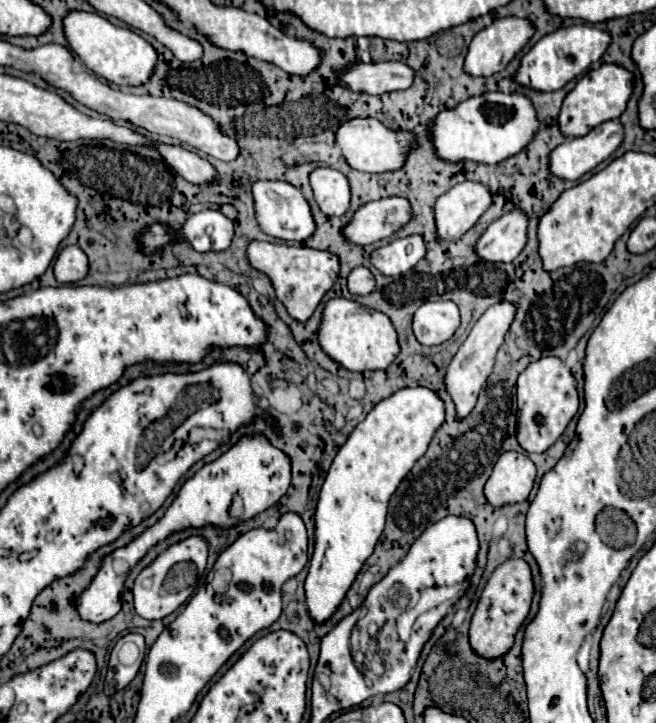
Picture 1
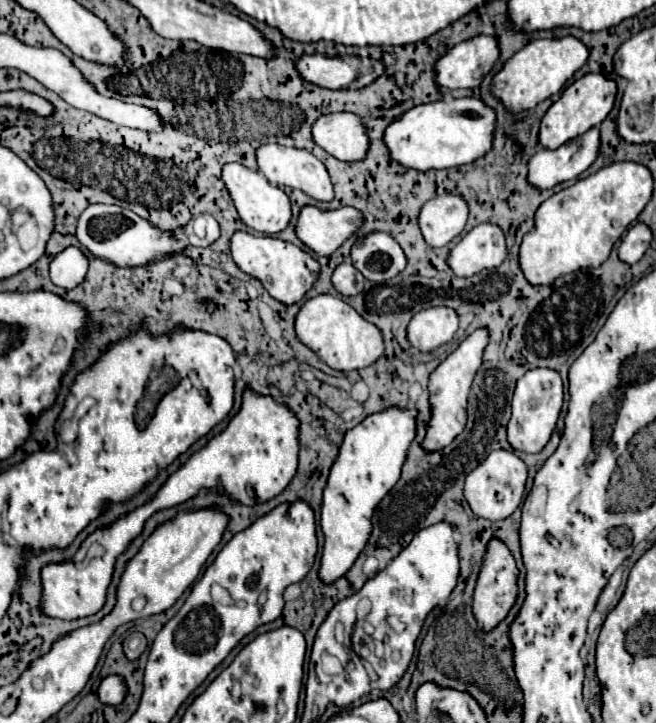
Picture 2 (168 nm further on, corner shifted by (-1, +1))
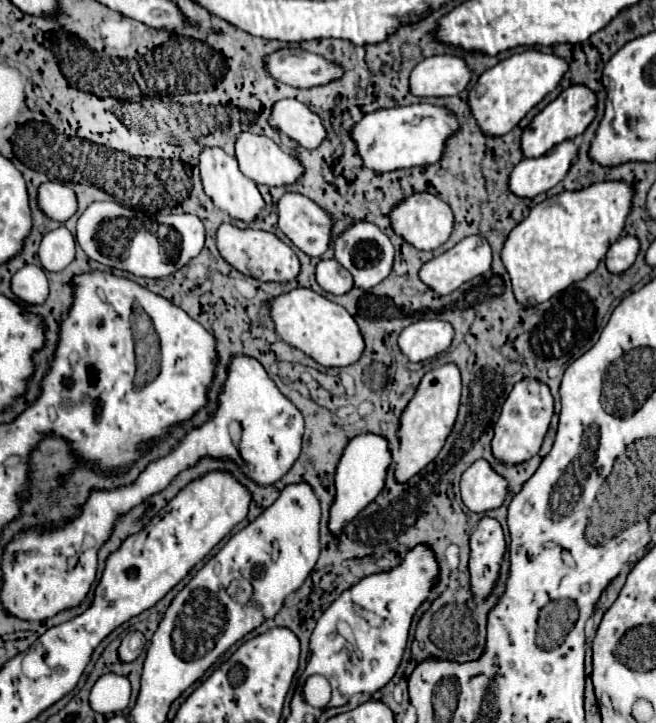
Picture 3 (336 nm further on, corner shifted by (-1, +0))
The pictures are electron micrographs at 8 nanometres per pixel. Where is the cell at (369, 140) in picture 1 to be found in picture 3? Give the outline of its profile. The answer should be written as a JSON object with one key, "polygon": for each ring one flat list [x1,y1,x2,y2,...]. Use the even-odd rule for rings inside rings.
{"polygon":[[279,100,269,114,269,126,303,148,317,148,325,136,319,116,297,100]]}

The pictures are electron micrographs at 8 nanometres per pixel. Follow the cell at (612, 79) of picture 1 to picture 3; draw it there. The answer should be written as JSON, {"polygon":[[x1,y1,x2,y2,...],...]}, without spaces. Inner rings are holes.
{"polygon":[[569,86,565,88,553,102,549,102,533,120,531,124,523,130,521,134,521,152,525,158,539,158,545,152,549,152,553,146,565,142,565,140,573,140,575,136,583,134,585,128,591,124,591,120,595,118,595,92,591,92,589,88,583,86]]}

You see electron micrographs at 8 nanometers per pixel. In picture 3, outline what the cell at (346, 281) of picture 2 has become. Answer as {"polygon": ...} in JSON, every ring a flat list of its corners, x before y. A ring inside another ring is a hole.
{"polygon":[[321,260,315,266,317,284,331,294,345,294,353,288,351,274,337,260]]}

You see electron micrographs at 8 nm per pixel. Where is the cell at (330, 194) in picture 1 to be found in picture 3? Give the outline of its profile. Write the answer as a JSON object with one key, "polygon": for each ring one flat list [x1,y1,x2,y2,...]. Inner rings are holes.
{"polygon":[[239,132,235,158,239,170,257,184,285,186,293,184,303,174,299,160,285,154,271,138,253,132]]}

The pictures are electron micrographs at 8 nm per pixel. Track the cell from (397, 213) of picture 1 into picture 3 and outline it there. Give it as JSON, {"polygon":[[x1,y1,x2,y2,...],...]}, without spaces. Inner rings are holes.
{"polygon":[[285,192,277,202,279,230,307,256,319,258,329,248,331,218,313,200]]}

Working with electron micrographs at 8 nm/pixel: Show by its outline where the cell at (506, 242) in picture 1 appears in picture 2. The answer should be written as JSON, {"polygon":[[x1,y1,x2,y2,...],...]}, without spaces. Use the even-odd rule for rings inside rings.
{"polygon":[[495,223,473,227,449,253,447,263,455,275,475,275,483,269,499,267,507,259,505,233]]}

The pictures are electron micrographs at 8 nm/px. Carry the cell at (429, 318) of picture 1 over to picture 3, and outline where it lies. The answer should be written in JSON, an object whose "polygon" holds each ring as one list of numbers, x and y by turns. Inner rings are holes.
{"polygon":[[419,320,399,334,399,348,411,362,423,362,447,350,453,340,453,328,443,320]]}

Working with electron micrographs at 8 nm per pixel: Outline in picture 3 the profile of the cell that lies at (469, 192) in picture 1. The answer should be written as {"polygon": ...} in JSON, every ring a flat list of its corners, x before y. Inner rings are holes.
{"polygon":[[415,192,409,198,403,198,397,206,391,208,389,220,393,232,411,246,415,246,417,250,435,250,443,246,453,230,453,212,449,204,445,204,431,192]]}

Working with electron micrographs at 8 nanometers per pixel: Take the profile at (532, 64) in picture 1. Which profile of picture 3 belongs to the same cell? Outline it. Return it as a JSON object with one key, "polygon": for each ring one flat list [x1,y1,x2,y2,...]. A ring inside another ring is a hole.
{"polygon":[[537,50,513,54,501,60,497,66,485,70,467,98,479,130,491,138,505,136,535,104,555,90,563,78,563,72,567,72,567,64,563,64,563,60,559,60,555,54,543,54]]}

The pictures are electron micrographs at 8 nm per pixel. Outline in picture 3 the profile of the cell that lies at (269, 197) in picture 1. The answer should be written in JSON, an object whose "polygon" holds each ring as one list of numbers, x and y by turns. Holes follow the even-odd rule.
{"polygon":[[215,146,205,148,199,152,199,170,201,170,201,182,203,182,205,194,211,198,211,202,217,208,225,210,231,218,251,222,265,208,265,202,257,190,257,184,253,180,247,180,247,176,239,172,239,166,235,164,235,156,229,156,227,152]]}

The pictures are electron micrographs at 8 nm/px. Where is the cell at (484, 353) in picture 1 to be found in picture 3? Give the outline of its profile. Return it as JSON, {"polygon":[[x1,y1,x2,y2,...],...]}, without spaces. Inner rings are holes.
{"polygon":[[443,364,431,372,427,372,413,398,409,400,407,408,403,410,399,418,399,454,393,456,395,466,395,482,405,484,411,476,415,476,419,470,423,470,443,448,445,438,449,436,455,416,459,410,459,398,461,398,461,376,459,368,455,364]]}

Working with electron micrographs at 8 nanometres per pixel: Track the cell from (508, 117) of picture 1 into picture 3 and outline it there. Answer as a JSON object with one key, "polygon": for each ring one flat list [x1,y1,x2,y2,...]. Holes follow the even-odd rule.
{"polygon":[[427,102,395,108,379,108,365,114,349,132,355,142,363,164,375,172,391,172,397,168,427,166,435,164,443,154,443,144,447,136,457,132,459,122,445,106,433,106]]}

